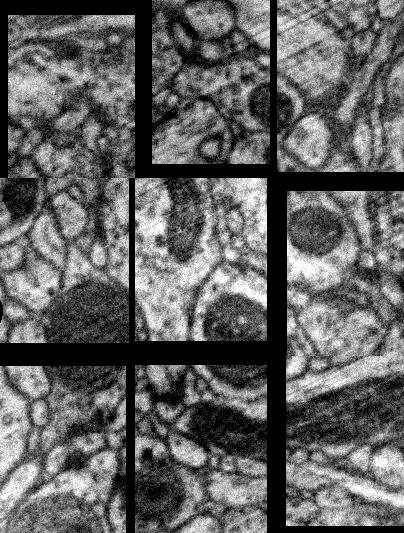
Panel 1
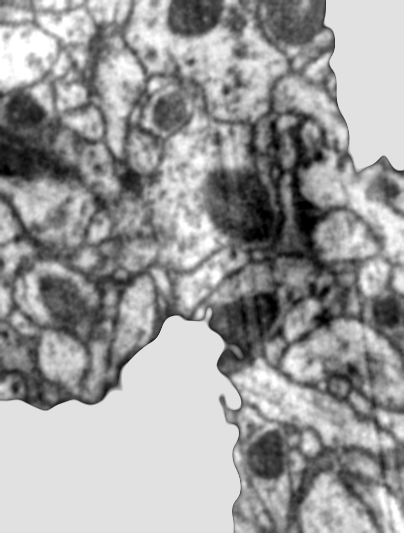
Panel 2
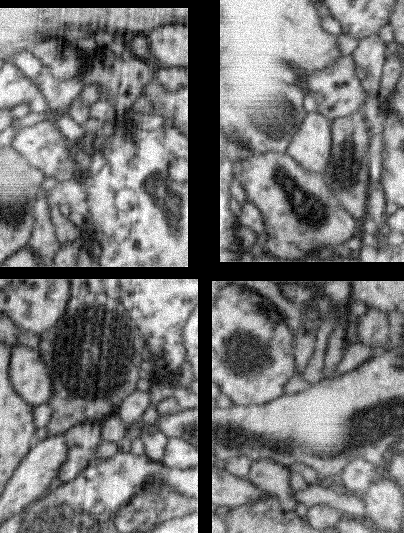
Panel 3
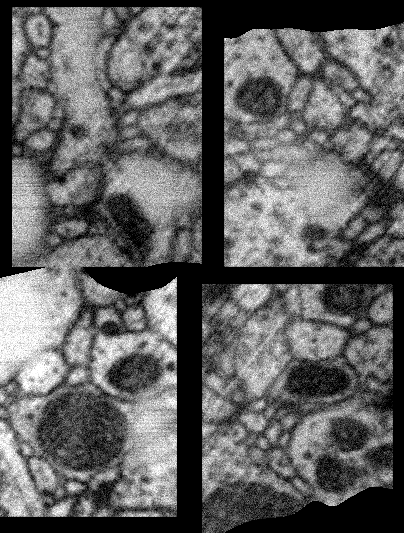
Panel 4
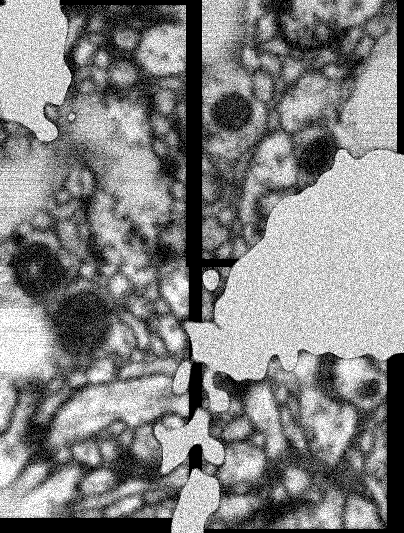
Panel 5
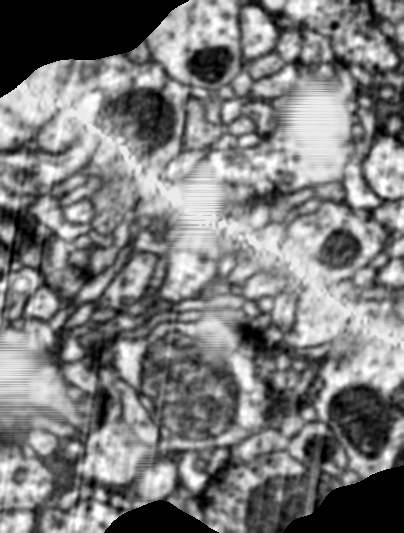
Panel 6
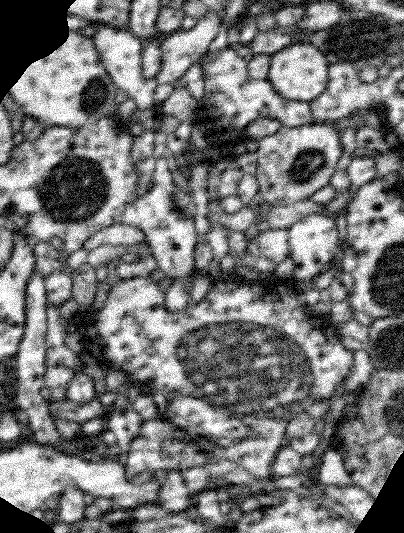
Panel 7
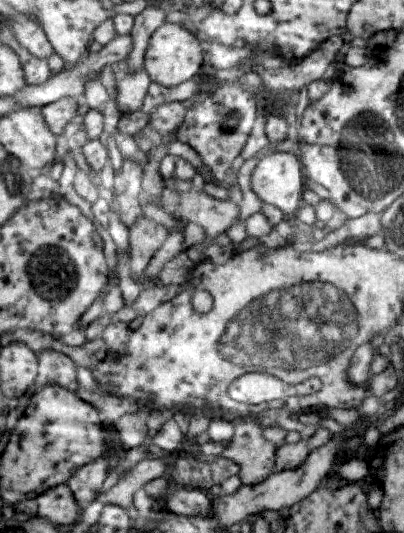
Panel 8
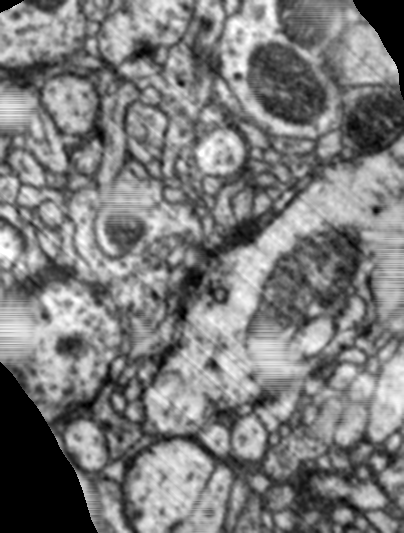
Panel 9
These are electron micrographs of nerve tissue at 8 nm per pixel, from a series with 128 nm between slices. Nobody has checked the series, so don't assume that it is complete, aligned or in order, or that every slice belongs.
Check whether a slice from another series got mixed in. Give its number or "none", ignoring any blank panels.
2

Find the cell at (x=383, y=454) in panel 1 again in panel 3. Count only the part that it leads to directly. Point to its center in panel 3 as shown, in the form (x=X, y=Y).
(x=387, y=504)

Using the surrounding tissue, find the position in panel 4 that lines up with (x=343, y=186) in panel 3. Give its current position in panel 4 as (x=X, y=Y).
(x=292, y=387)

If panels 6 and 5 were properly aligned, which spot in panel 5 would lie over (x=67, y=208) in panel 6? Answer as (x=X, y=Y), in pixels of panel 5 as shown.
(x=82, y=370)

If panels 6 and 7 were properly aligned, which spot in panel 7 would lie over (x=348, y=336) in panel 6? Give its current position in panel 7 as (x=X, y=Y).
(x=348, y=238)

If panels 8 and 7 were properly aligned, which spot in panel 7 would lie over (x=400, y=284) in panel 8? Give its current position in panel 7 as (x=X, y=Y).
(x=357, y=390)

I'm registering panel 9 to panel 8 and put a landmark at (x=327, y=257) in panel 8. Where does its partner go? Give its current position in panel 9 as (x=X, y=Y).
(x=307, y=198)

